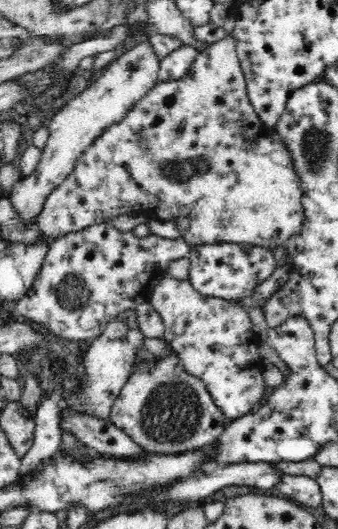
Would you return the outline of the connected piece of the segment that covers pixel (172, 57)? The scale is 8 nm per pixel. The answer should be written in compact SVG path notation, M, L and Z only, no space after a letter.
M182 44L179 48L169 52L165 58L161 58L160 69L157 74L159 83L181 80L189 73L189 68L199 53L200 51L194 46Z

